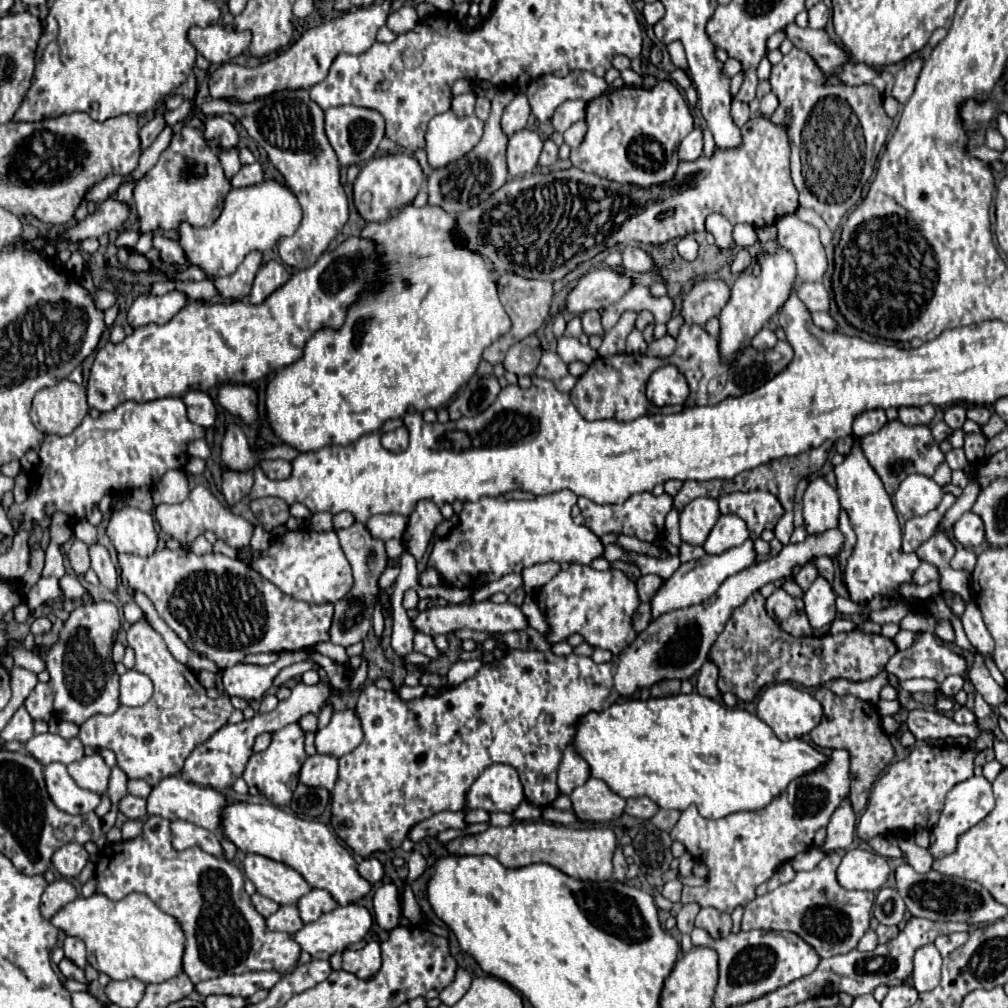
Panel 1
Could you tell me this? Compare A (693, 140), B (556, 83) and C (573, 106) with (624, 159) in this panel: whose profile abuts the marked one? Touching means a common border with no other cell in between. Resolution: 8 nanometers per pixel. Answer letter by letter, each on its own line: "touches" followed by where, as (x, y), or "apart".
A: touches (681, 142)
B: touches (597, 96)
C: touches (585, 111)

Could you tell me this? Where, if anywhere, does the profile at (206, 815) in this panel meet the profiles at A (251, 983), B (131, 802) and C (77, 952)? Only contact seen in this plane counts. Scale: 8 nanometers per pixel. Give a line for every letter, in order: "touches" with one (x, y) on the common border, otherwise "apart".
A: apart
B: touches (146, 807)
C: apart

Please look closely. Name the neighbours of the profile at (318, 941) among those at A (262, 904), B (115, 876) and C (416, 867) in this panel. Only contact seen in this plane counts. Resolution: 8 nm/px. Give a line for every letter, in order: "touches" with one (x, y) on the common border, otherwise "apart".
A: apart
B: touches (297, 943)
C: apart

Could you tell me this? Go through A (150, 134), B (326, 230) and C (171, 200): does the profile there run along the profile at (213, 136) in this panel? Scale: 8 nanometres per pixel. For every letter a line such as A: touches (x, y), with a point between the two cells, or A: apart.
A: apart
B: touches (213, 115)
C: touches (206, 141)

